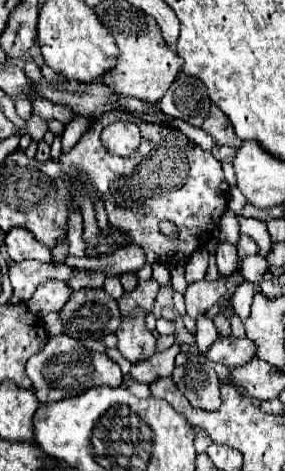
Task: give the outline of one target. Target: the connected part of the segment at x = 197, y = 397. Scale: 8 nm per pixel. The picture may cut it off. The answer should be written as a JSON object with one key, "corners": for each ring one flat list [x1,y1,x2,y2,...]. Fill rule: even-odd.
{"corners":[[192,358,184,366,176,366,172,372,172,380,192,406,208,412,218,410,220,382,214,368,208,362]]}

